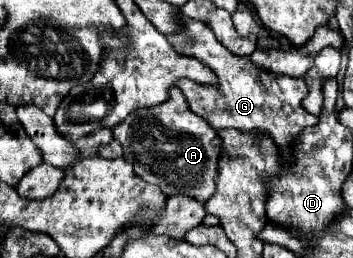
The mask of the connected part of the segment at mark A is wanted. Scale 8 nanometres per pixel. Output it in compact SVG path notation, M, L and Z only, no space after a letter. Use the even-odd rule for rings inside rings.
M171 88L167 104L129 114L113 128L113 134L123 144L123 158L133 164L135 174L145 182L159 186L167 196L185 194L199 202L207 202L215 192L221 140L201 116L189 110L179 88Z

